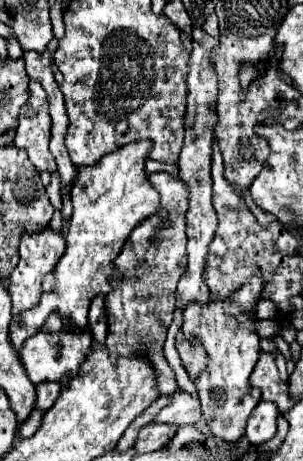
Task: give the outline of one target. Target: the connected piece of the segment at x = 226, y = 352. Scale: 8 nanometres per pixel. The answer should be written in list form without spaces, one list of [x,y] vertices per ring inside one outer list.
[[[251,277],[251,281],[247,281],[231,299],[211,297],[205,307],[189,305],[183,311],[183,333],[187,341],[199,343],[207,351],[207,367],[195,383],[203,407],[203,419],[207,421],[209,431],[221,441],[239,441],[245,435],[245,421],[261,399],[259,389],[249,385],[249,375],[259,359],[261,347],[253,329],[253,319],[245,313],[255,309],[261,289],[263,281],[259,277]]]

